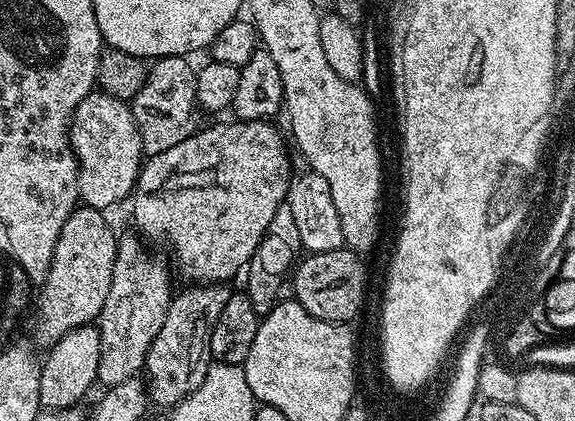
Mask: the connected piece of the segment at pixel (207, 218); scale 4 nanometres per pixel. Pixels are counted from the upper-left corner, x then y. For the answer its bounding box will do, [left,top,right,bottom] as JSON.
[133,120,293,284]

